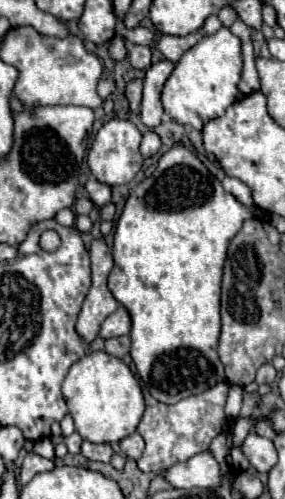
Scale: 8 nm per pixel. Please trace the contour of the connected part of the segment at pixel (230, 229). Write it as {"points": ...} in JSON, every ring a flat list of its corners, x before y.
{"points":[[174,146,164,152,152,176,144,178,128,196,116,222,112,246,114,268,108,278,108,288,112,296,130,312,130,356,142,382,148,386,148,392,158,402,176,404,182,398,200,394,226,380,216,352,220,336,222,266,230,240,238,234,242,222,252,216,252,210,226,192,202,160,184,146]]}

